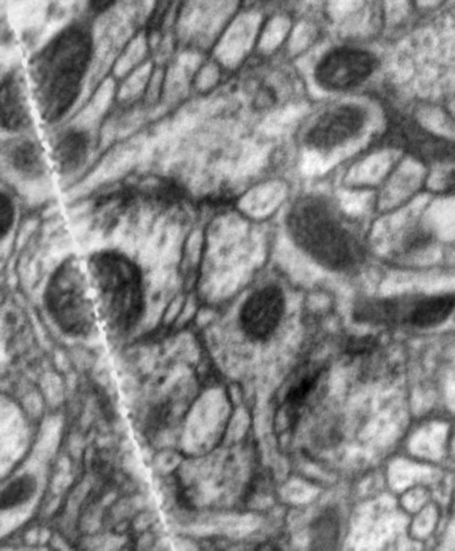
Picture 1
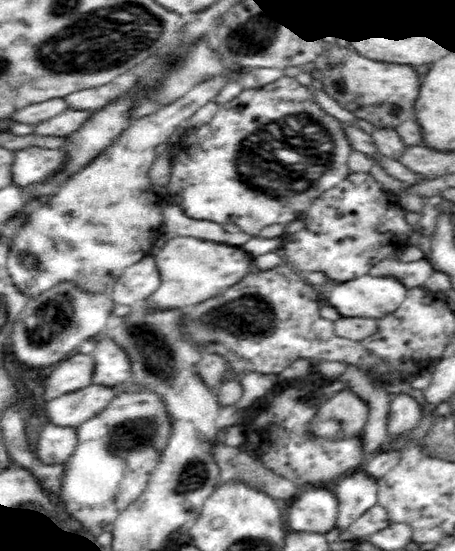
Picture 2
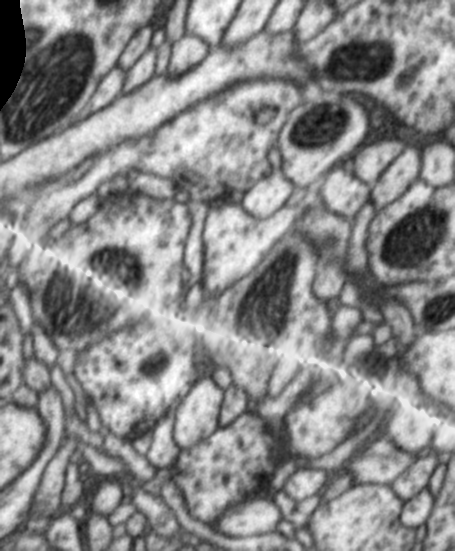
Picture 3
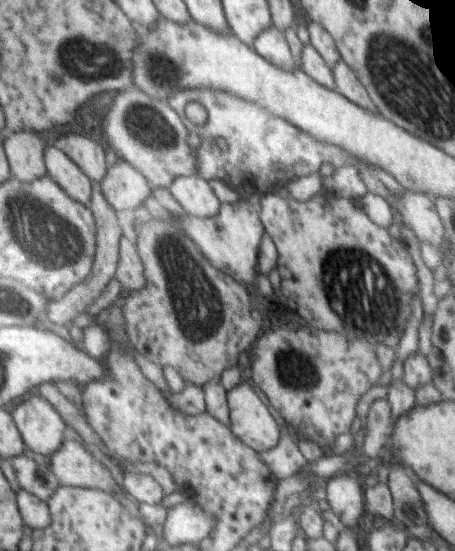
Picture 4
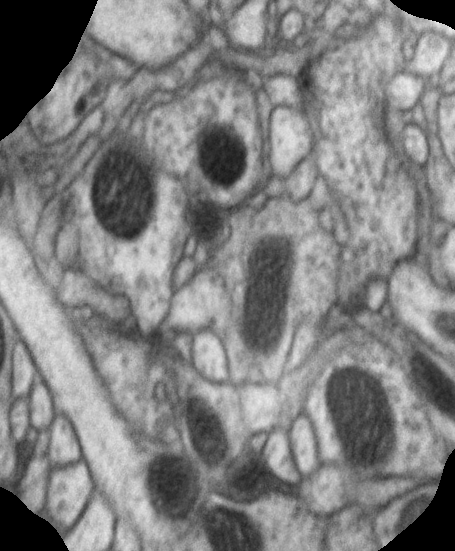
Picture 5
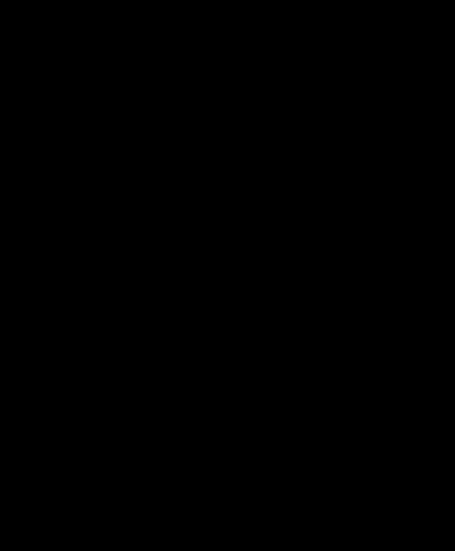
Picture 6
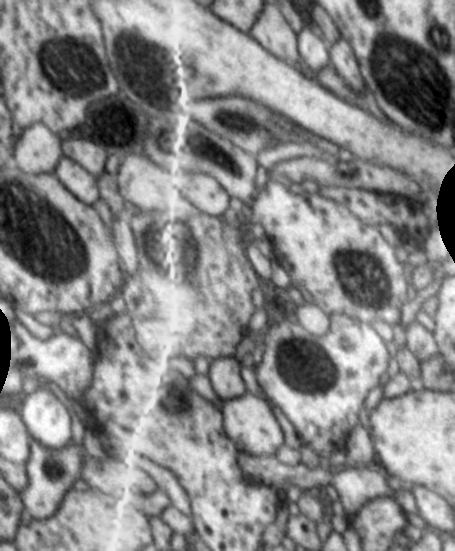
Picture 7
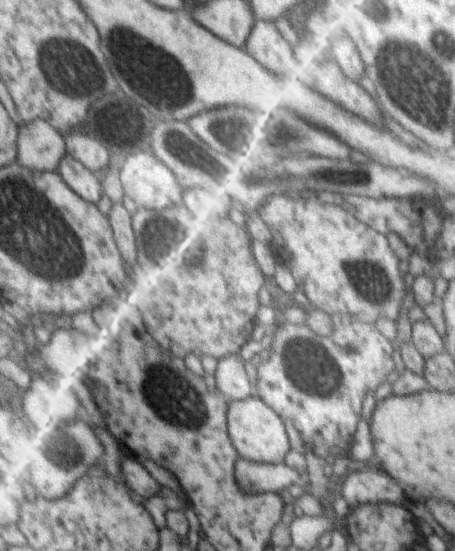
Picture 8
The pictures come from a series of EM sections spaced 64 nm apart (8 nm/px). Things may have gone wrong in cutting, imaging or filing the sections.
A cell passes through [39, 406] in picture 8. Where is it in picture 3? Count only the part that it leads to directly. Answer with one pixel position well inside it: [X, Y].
[410, 424]

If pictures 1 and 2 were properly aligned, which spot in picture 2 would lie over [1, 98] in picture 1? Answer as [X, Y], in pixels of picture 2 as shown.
[136, 10]

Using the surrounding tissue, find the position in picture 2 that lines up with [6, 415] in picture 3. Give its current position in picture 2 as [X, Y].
[430, 116]

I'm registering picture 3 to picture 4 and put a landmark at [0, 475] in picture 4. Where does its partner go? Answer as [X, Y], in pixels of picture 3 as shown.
[448, 472]

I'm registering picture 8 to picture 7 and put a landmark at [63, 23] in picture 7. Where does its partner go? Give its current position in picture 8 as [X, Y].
[60, 21]

